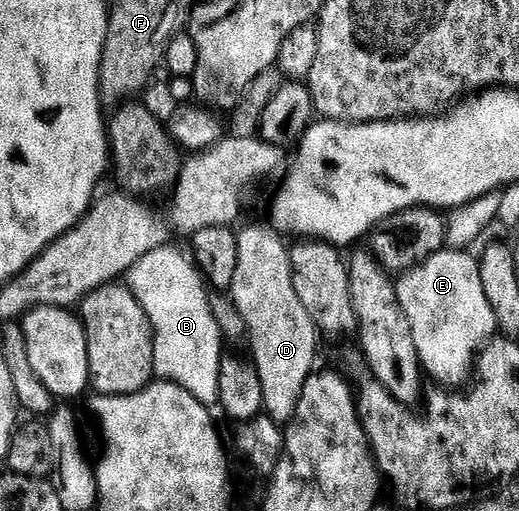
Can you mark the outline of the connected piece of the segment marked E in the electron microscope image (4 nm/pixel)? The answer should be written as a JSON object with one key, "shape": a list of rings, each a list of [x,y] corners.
{"shape":[[[442,250],[416,268],[410,268],[396,281],[399,306],[407,314],[424,375],[434,376],[441,386],[464,385],[474,371],[477,353],[497,332],[477,260],[469,255],[465,250]]]}

